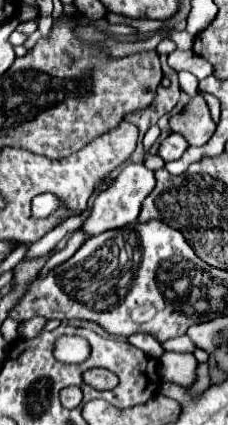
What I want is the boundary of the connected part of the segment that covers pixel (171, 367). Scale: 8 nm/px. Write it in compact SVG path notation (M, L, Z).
M164 352L159 358L161 382L172 381L178 385L190 385L196 375L196 359L192 353Z

